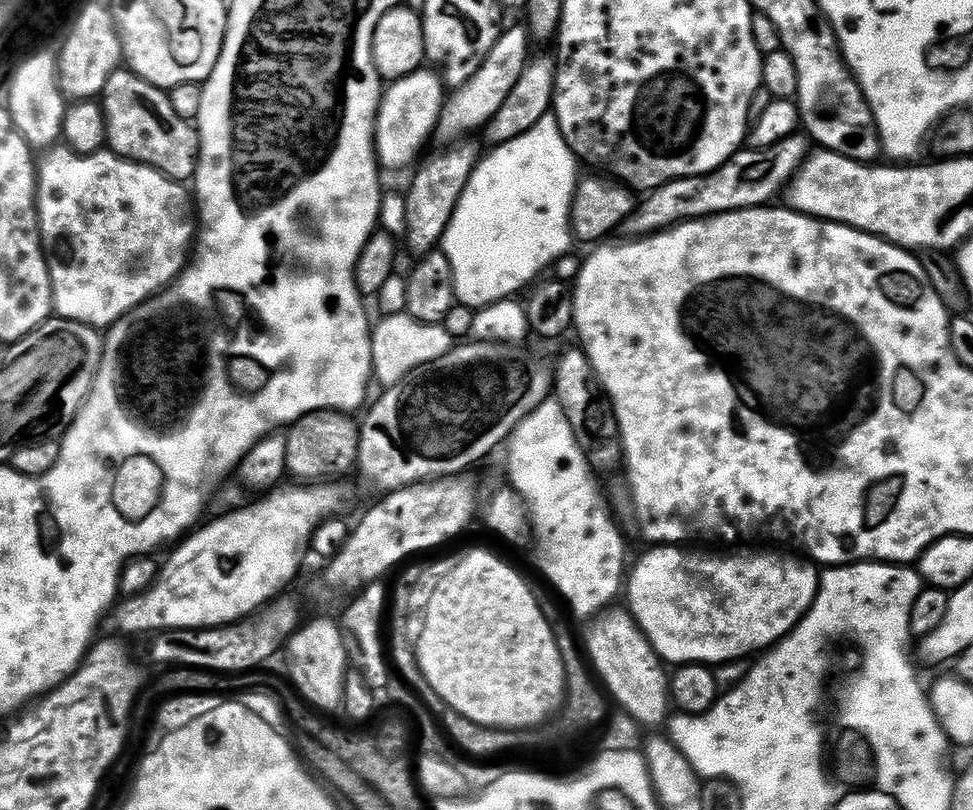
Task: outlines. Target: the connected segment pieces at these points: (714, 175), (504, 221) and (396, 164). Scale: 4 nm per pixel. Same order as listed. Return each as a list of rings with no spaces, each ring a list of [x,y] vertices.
[[[797,134],[787,136],[782,142],[778,142],[769,148],[753,148],[741,150],[732,159],[727,160],[721,168],[706,173],[705,176],[684,176],[680,180],[671,180],[669,184],[661,188],[653,188],[637,203],[636,209],[624,219],[622,232],[628,238],[643,238],[655,236],[657,232],[663,232],[681,222],[690,220],[703,220],[709,216],[719,216],[721,212],[741,212],[743,208],[758,208],[767,205],[776,195],[781,195],[784,185],[792,178],[800,164],[810,154],[810,140],[807,135]]]
[[[549,114],[542,119],[535,121],[531,128],[524,131],[521,136],[513,136],[505,139],[488,157],[481,159],[472,171],[472,177],[468,179],[466,190],[458,202],[458,206],[452,215],[450,226],[446,230],[442,241],[442,250],[448,256],[448,261],[454,274],[454,290],[456,291],[457,301],[463,307],[473,310],[481,310],[498,303],[500,300],[506,300],[515,297],[515,292],[520,292],[539,272],[544,272],[559,256],[564,256],[568,252],[568,247],[574,244],[572,235],[572,199],[576,193],[578,175],[576,176],[576,167],[578,161],[576,155],[570,150],[566,138],[562,138],[562,130],[558,126],[555,115]]]
[[[412,72],[387,85],[380,102],[380,110],[376,113],[376,154],[381,169],[411,169],[417,163],[416,154],[423,148],[424,142],[433,137],[446,99],[446,85],[433,72]]]

